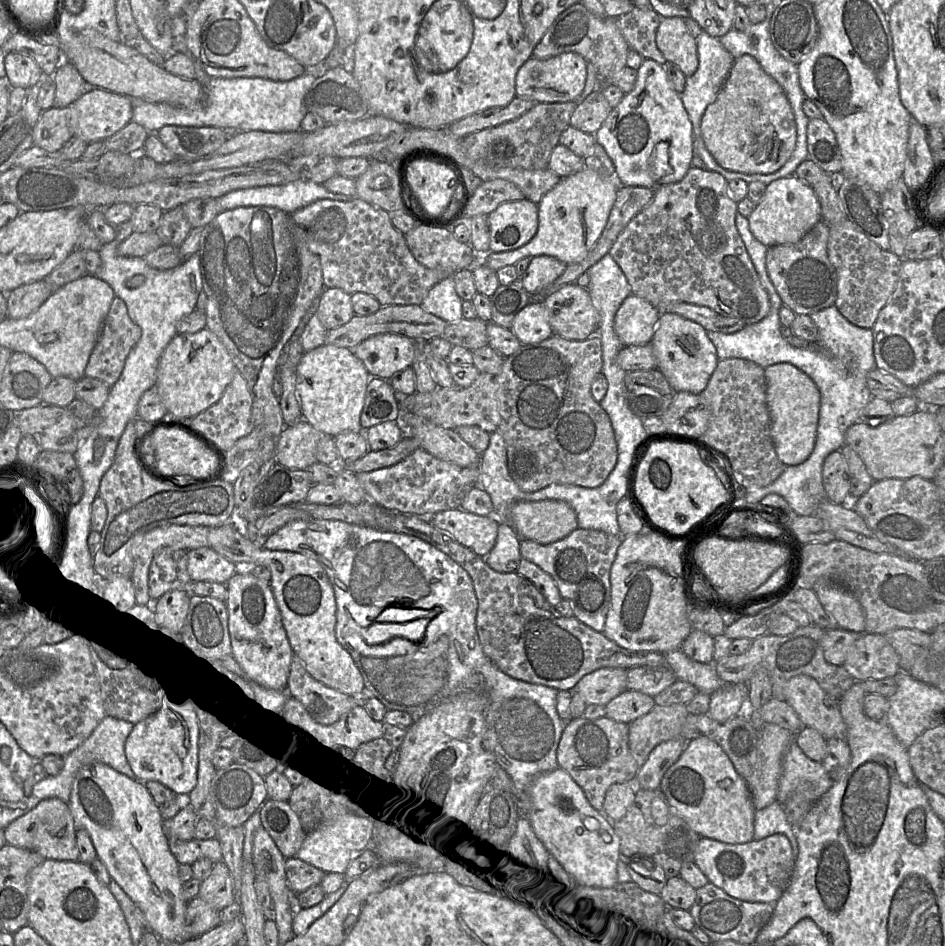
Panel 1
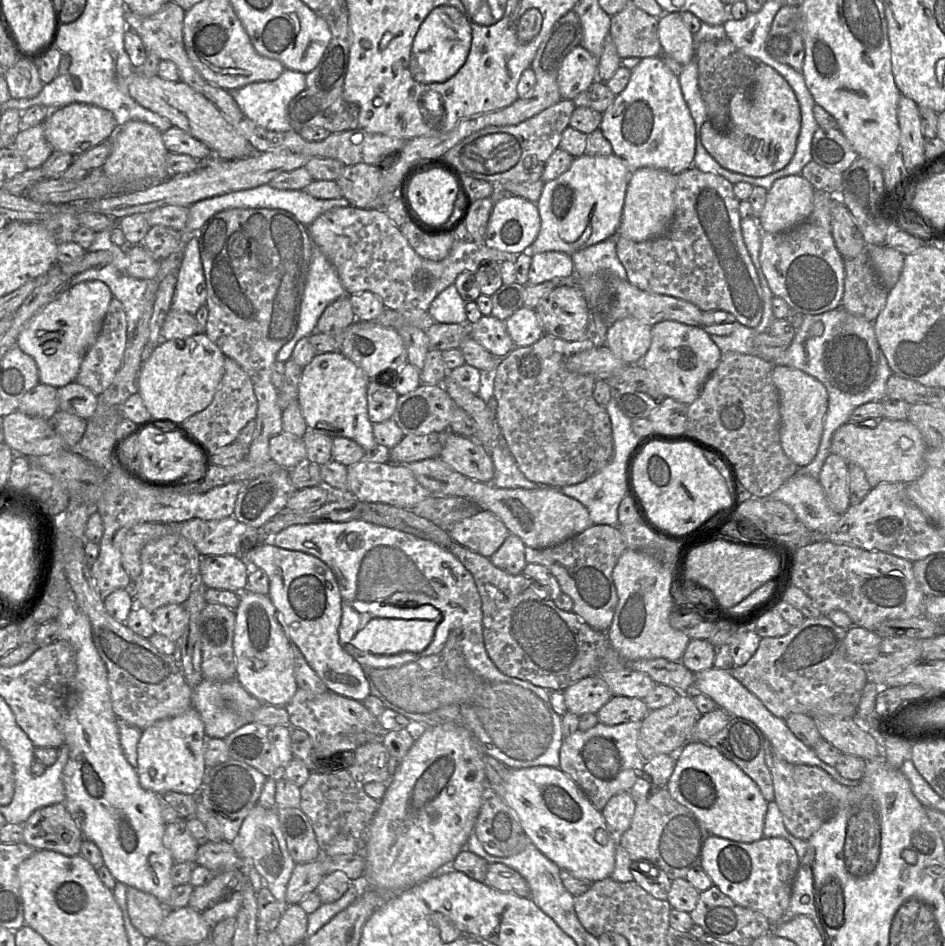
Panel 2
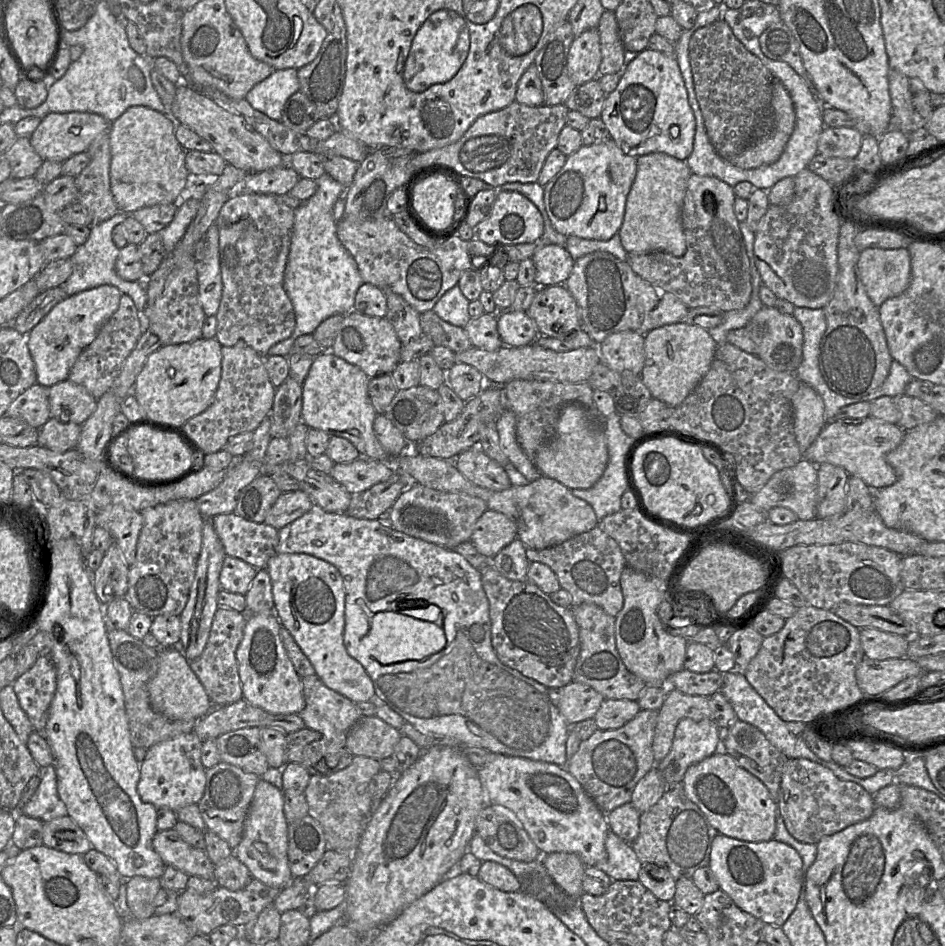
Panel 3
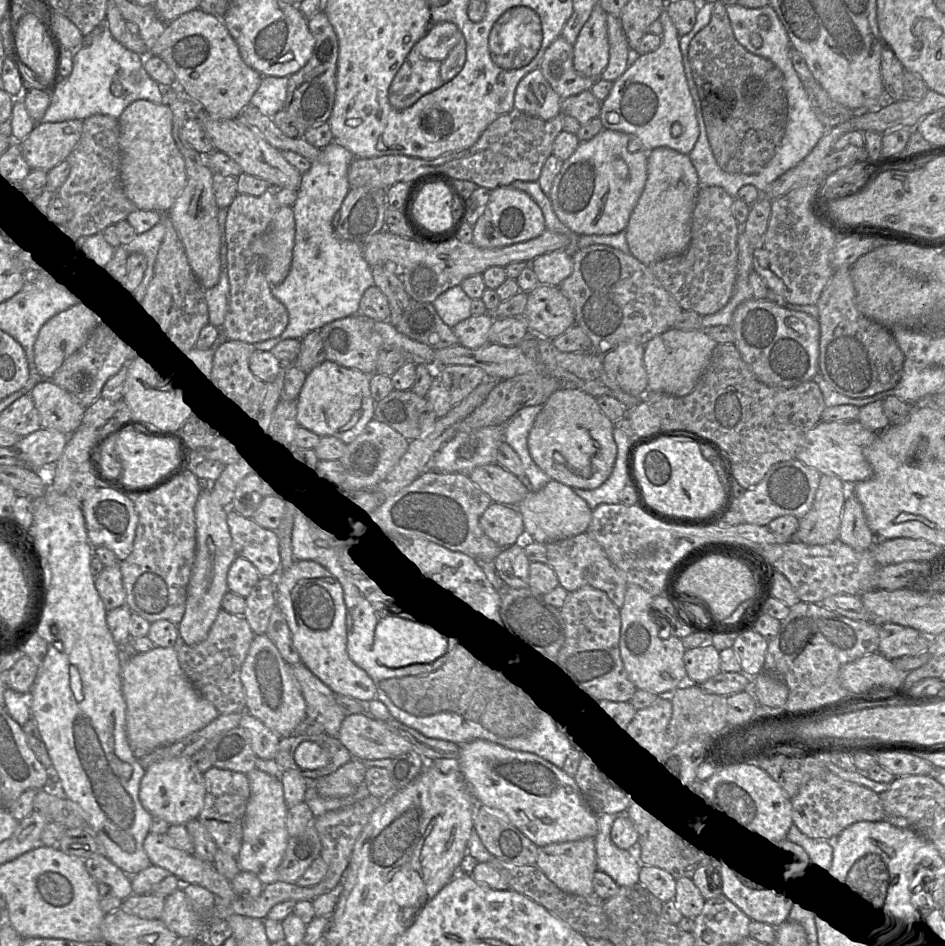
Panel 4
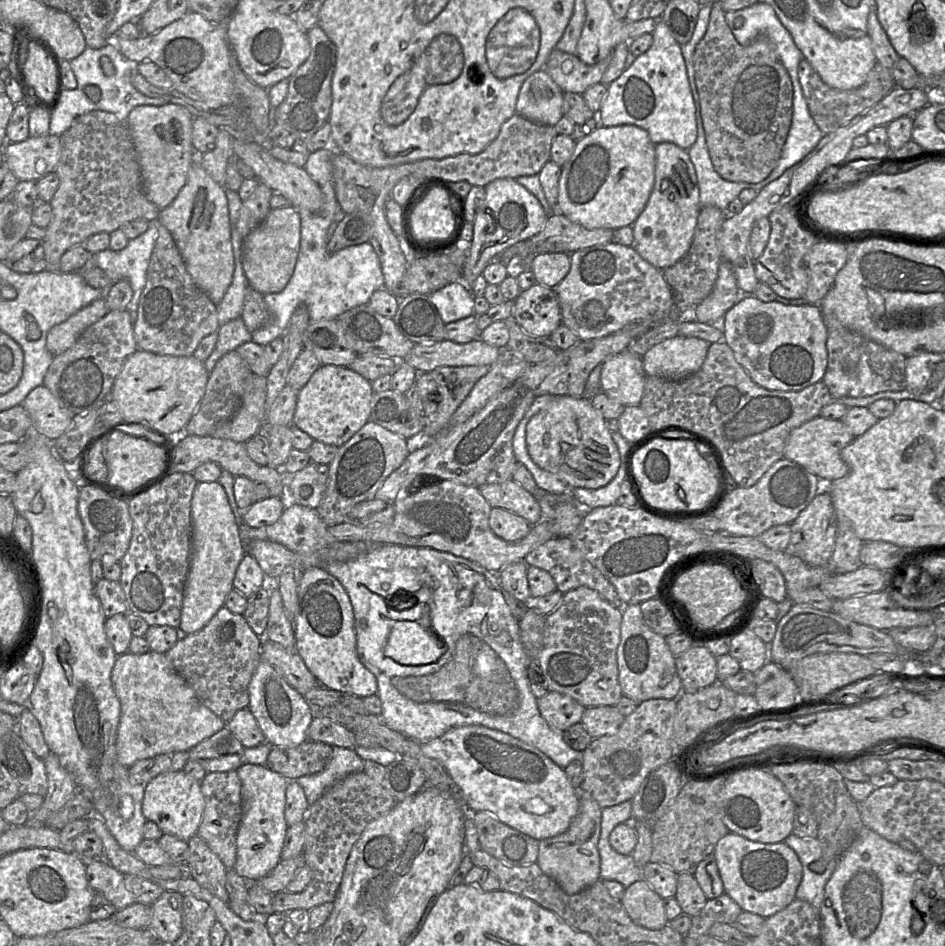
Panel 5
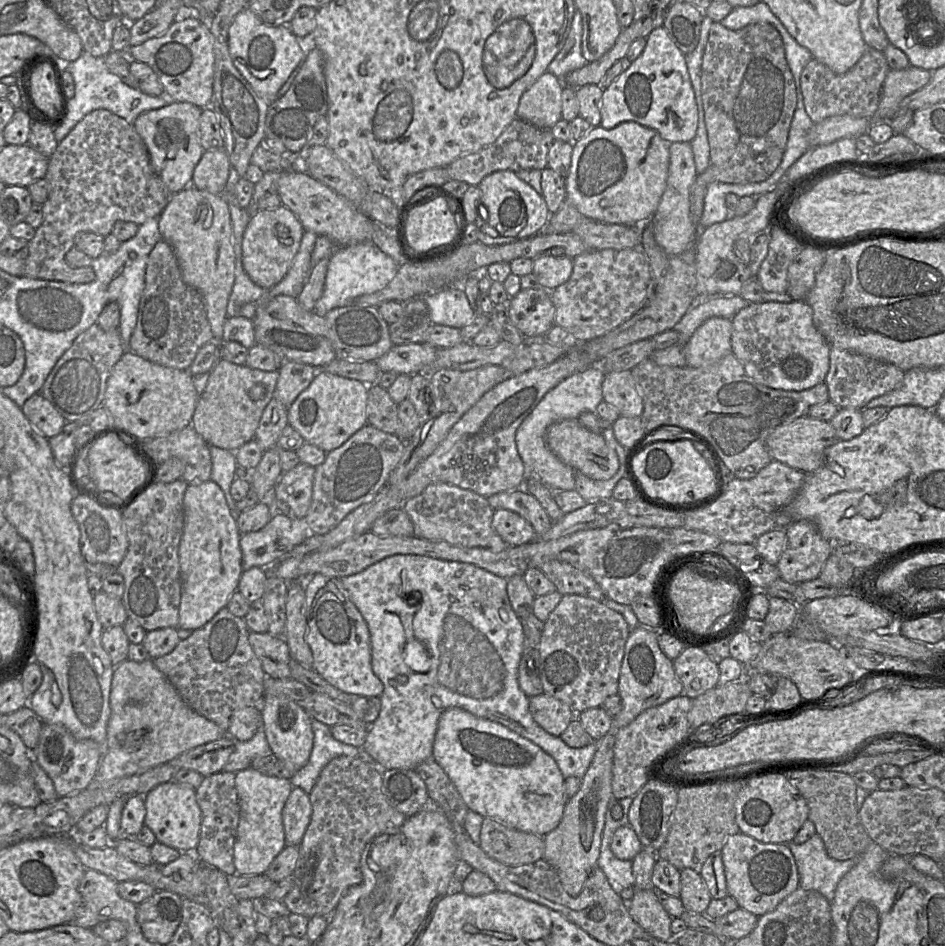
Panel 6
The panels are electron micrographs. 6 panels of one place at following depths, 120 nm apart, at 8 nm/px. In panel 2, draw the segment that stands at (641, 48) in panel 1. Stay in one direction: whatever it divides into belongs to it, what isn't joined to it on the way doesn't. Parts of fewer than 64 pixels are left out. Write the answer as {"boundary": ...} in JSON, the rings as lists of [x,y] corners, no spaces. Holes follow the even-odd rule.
{"boundary":[[[632,1],[621,12],[611,16],[609,38],[620,58],[660,56],[662,46],[658,22],[659,18],[638,8]]]}

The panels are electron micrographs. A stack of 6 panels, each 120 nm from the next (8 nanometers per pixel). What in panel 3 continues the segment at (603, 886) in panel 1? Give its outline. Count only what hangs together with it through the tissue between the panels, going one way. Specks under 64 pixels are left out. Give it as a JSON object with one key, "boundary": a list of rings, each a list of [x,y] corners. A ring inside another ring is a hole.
{"boundary":[[[490,753],[478,773],[487,802],[509,809],[541,855],[554,852],[574,853],[586,867],[599,867],[606,861],[606,813],[595,804],[565,767]]]}

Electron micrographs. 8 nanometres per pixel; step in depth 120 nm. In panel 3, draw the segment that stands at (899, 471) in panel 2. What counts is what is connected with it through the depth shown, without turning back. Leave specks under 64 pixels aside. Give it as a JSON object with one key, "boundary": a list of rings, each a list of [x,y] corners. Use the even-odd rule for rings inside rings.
{"boundary":[[[870,416],[860,419],[828,421],[803,459],[813,464],[830,463],[843,468],[849,476],[860,478],[871,490],[885,488],[897,480],[894,469],[887,463],[886,455],[903,440],[905,431],[897,424]]]}

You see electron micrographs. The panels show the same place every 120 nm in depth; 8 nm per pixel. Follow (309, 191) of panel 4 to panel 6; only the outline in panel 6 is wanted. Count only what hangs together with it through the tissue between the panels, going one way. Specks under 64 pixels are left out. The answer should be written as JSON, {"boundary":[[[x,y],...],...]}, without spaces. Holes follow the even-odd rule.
{"boundary":[[[304,231],[299,250],[296,256],[294,257],[287,274],[277,285],[270,288],[268,292],[266,293],[266,295],[263,296],[263,299],[260,300],[258,303],[263,304],[266,301],[268,301],[270,298],[273,298],[277,295],[286,295],[286,296],[291,296],[294,298],[297,298],[299,296],[305,283],[307,282],[310,276],[310,272],[312,269],[311,255],[312,255],[317,237],[318,235],[315,234],[314,232]],[[362,242],[336,247],[331,255],[322,295],[315,303],[314,312],[326,315],[334,308],[354,305],[354,301],[366,294],[375,293],[388,285],[395,277],[399,265],[372,242]]]}

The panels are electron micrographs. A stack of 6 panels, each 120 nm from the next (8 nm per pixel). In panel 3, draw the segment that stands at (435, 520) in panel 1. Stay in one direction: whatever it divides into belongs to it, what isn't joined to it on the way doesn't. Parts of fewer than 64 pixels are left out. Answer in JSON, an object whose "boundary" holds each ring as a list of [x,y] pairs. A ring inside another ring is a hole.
{"boundary":[[[487,509],[475,523],[470,542],[479,553],[492,559],[516,538],[513,521],[501,512]]]}

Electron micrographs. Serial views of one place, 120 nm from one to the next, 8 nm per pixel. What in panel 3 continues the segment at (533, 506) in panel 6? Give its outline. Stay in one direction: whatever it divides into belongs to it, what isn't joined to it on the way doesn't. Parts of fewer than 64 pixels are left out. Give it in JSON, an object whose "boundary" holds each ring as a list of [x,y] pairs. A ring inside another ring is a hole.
{"boundary":[[[479,447],[459,453],[454,459],[454,465],[465,478],[478,486],[502,491],[512,485],[504,467],[486,455]]]}

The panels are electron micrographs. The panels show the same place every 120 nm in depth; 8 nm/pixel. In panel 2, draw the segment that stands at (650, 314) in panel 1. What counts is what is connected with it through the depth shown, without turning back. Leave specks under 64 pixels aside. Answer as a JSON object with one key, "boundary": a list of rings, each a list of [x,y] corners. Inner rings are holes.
{"boundary":[[[626,317],[608,327],[605,346],[627,365],[639,364],[651,344],[651,327]]]}

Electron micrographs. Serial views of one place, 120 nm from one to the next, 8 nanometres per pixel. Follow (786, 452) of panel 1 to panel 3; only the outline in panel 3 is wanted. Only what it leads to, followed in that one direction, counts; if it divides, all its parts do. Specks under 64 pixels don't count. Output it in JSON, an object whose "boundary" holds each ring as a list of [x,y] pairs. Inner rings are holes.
{"boundary":[[[801,383],[792,404],[795,437],[803,456],[826,424],[824,402],[811,386]]]}

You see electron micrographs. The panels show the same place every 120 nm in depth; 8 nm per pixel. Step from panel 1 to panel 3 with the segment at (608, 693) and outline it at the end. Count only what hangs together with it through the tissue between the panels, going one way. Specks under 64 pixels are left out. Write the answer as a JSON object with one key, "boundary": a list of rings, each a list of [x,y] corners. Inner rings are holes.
{"boundary":[[[572,681],[559,688],[557,708],[569,725],[593,718],[604,697],[586,684]]]}

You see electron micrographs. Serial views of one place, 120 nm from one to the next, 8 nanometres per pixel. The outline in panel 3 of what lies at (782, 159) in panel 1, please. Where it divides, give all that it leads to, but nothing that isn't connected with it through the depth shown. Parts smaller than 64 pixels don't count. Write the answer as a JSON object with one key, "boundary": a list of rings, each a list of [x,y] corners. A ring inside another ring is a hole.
{"boundary":[[[774,77],[772,89],[772,123],[770,130],[731,160],[741,169],[755,169],[775,163],[782,155],[796,125],[796,109],[790,93]]]}

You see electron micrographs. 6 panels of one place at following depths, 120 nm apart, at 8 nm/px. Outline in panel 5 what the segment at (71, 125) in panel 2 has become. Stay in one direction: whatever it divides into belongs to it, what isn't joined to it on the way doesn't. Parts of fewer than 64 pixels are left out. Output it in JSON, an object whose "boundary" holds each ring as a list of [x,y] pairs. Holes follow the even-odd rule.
{"boundary":[[[48,134],[29,137],[22,142],[8,142],[3,147],[4,165],[6,165],[19,181],[38,181],[55,171],[61,157],[61,138]]]}

